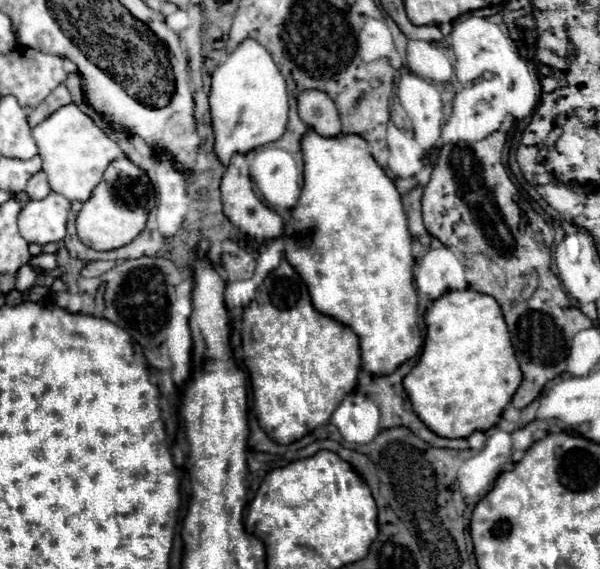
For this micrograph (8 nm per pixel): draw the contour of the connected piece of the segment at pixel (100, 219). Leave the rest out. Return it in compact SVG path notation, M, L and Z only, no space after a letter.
M120 157L108 165L104 179L94 187L88 201L76 217L78 239L96 251L110 251L128 245L138 233L144 231L148 213L156 207L154 187L144 169L134 165L128 157Z

